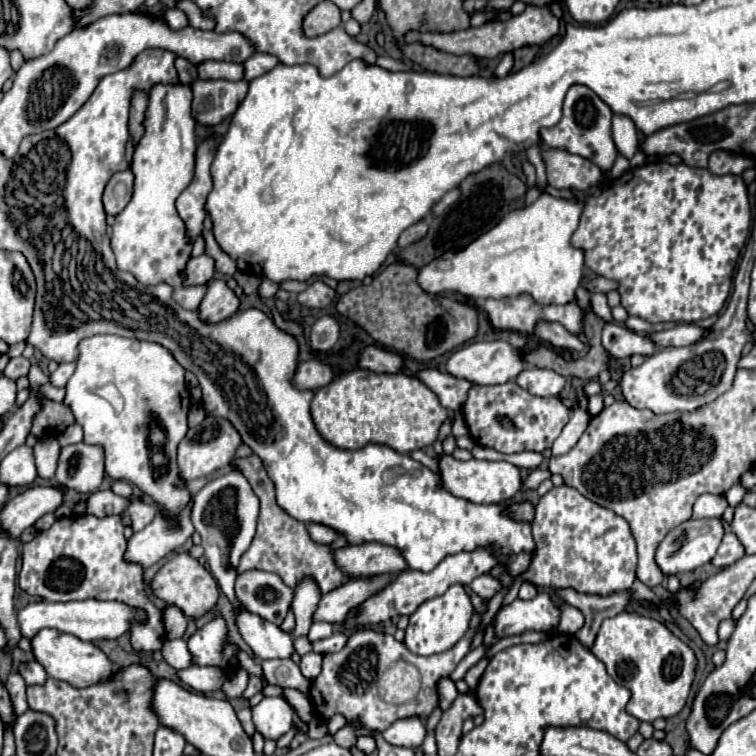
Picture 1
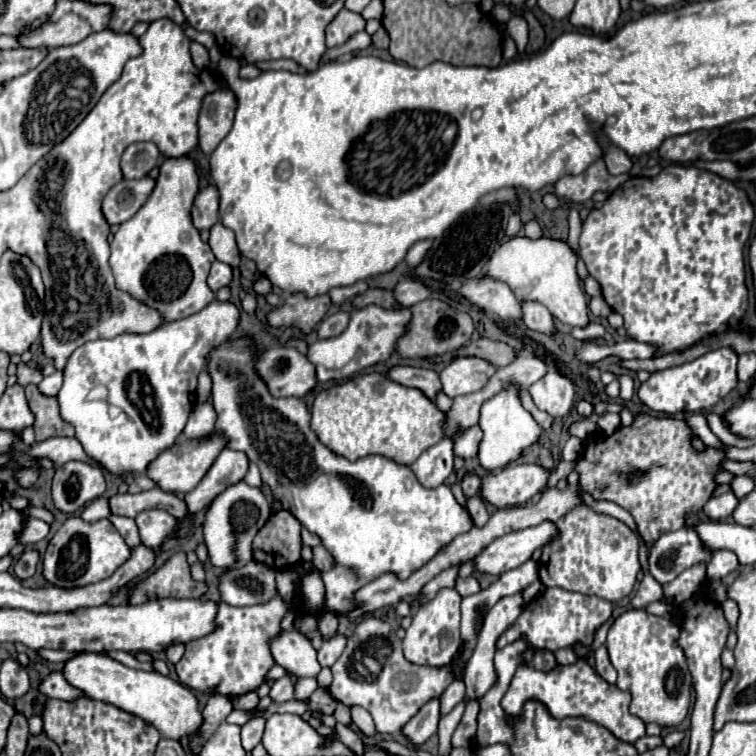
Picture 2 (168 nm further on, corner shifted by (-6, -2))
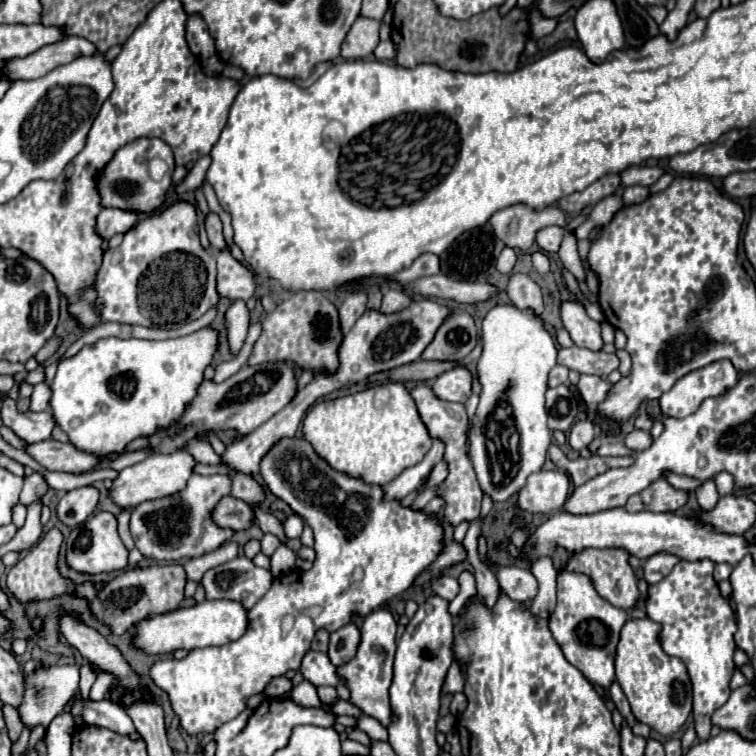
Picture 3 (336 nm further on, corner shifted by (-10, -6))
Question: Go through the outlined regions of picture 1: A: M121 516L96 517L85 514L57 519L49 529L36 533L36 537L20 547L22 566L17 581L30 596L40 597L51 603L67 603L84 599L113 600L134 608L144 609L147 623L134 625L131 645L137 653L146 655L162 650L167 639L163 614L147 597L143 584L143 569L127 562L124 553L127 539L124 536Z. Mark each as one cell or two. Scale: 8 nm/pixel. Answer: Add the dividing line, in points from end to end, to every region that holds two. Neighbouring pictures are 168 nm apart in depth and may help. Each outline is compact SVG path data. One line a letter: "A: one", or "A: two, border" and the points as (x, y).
A: one

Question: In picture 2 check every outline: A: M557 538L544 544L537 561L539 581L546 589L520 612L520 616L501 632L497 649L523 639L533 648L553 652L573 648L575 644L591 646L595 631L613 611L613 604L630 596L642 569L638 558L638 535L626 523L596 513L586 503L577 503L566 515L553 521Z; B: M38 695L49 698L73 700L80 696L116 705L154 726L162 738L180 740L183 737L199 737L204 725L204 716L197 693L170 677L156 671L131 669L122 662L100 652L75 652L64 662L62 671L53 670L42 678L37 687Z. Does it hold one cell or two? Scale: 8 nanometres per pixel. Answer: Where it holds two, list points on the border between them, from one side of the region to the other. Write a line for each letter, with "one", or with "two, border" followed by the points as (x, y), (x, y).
A: two, border (546, 588), (548, 586), (557, 586), (583, 594), (594, 594), (613, 603)
B: two, border (60, 672), (73, 686), (85, 695)

